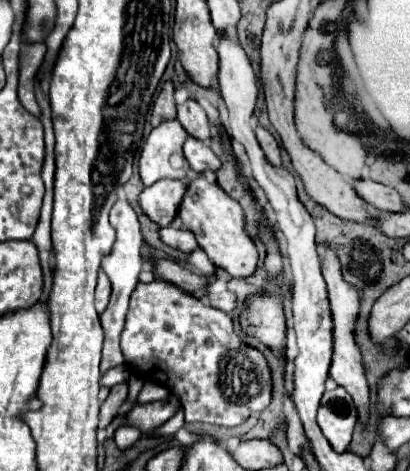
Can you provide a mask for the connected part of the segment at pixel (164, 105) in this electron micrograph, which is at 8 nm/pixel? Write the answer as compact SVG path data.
M168 79L162 89L160 95L154 101L152 107L152 125L156 127L162 121L170 121L176 119L176 103L174 103L174 83Z

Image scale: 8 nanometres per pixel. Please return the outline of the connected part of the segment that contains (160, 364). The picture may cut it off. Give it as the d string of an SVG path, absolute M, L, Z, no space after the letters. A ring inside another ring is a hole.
M138 283L130 299L130 311L126 315L120 347L126 357L126 367L132 375L142 381L154 381L168 387L168 391L180 399L184 405L186 423L204 421L236 427L252 413L260 413L270 403L272 381L262 353L240 341L240 337L234 333L234 325L228 313L204 305L202 299L184 293L172 283Z

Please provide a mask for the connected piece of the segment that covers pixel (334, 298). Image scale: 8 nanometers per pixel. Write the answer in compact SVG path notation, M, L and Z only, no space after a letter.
M330 249L320 251L322 257L322 275L328 285L328 299L330 299L330 309L332 309L332 321L334 321L334 355L332 355L332 367L330 367L330 377L342 385L354 399L360 419L368 419L368 405L370 405L370 391L368 383L364 377L364 367L362 367L362 355L354 343L354 321L358 315L358 293L354 287L350 287L340 273L340 261L336 259L336 253Z

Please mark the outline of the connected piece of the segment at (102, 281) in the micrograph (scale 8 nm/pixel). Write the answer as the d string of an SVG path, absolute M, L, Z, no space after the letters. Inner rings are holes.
M100 271L100 275L98 275L98 285L96 285L96 295L94 295L94 299L96 299L96 311L98 311L98 313L104 313L106 305L108 305L108 301L110 301L110 281L108 281L108 277L104 275L104 271Z

